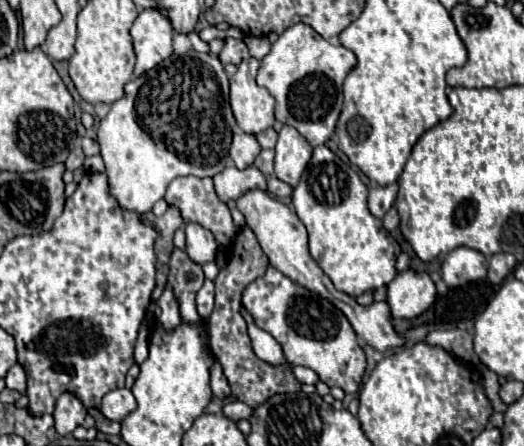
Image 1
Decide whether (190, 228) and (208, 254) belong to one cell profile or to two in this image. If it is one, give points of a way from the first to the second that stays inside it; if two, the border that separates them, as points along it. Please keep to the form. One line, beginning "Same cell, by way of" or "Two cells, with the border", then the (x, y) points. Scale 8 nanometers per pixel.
Same cell, by way of (196, 241)

